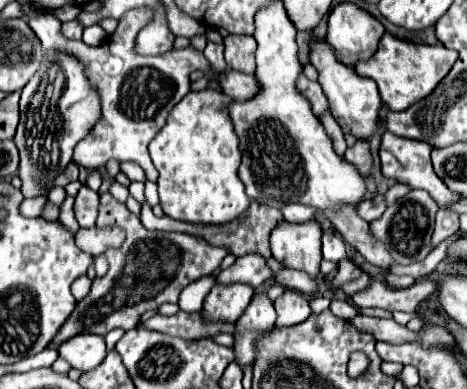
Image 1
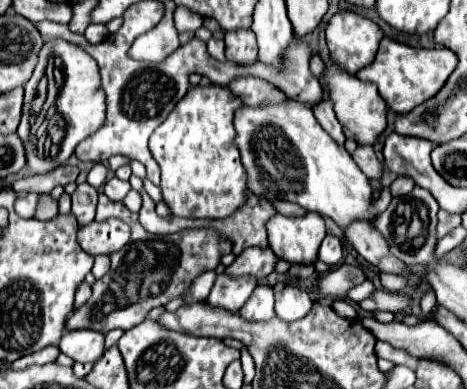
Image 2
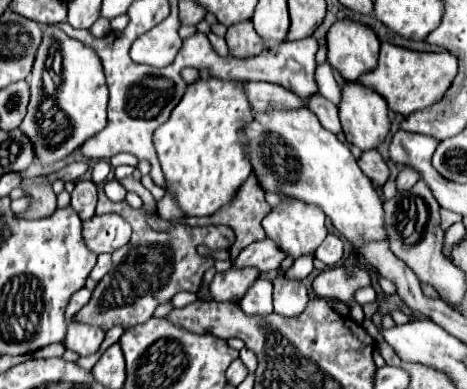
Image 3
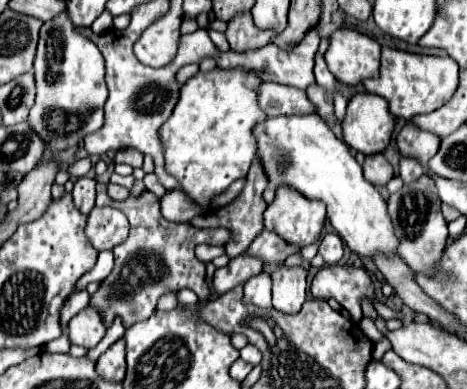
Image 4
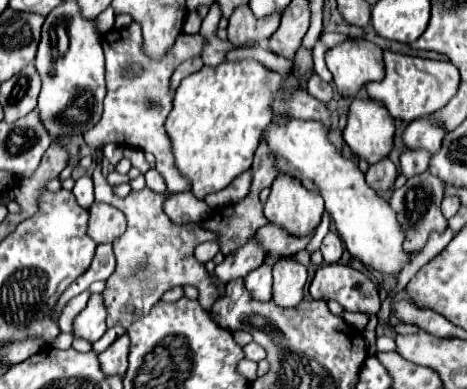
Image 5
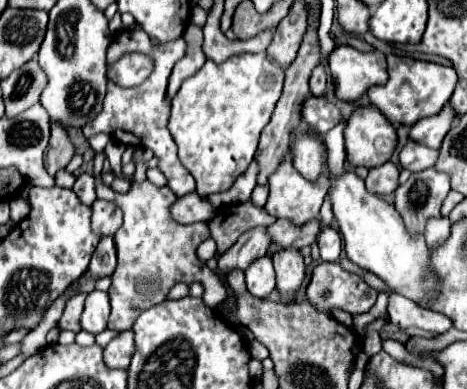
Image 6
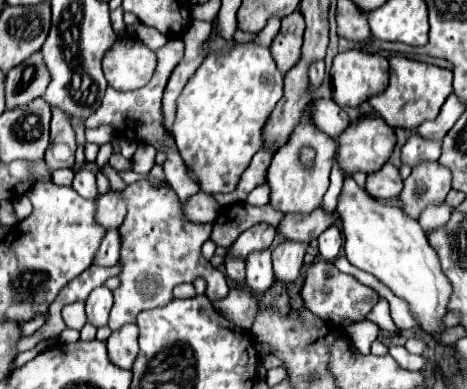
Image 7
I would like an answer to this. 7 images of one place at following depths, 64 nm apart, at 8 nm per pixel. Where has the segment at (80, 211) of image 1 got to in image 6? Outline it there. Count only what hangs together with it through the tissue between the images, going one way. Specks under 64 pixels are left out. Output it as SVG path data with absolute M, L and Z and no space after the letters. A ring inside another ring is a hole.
M80 174L78 178L76 178L76 184L74 184L74 188L72 188L76 194L78 194L78 198L84 202L84 204L92 204L94 200L96 200L96 186L94 186L94 176L92 174Z

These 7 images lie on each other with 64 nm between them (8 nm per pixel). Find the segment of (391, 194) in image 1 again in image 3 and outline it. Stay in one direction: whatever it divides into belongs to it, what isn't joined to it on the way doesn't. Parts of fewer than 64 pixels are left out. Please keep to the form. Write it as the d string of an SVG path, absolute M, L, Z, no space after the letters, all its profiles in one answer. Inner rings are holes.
M404 166L404 168L400 170L398 178L396 178L398 192L404 192L404 190L412 188L412 186L414 186L418 180L420 180L420 174L418 174L418 170L414 170L414 168L410 168L410 166Z

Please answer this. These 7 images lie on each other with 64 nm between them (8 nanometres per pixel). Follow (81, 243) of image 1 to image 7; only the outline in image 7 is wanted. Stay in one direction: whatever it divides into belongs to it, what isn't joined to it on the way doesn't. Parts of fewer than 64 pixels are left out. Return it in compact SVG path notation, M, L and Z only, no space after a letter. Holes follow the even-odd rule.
M110 190L98 200L98 222L104 228L118 228L126 216L126 200L120 190Z

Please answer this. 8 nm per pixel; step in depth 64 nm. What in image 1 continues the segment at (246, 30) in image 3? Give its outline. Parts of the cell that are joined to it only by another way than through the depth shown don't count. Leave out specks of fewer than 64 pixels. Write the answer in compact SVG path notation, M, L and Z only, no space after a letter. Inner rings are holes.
M230 34L224 38L224 56L228 62L228 68L240 70L246 74L254 74L256 62L254 62L254 52L256 52L256 40L254 36L248 34Z

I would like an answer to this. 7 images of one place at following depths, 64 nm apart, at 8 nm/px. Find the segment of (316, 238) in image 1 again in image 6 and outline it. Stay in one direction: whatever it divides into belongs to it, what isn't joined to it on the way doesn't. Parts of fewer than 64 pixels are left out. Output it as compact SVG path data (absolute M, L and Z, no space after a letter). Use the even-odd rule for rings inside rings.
M284 154L278 168L274 170L274 174L268 178L268 186L270 186L270 196L268 196L268 202L266 202L266 210L272 214L272 216L278 216L278 218L290 218L294 224L306 224L308 220L312 218L318 218L320 214L320 206L324 202L324 196L328 192L328 178L326 178L326 170L324 174L320 176L320 180L306 180L300 172L296 172L296 168L292 166L292 154Z

